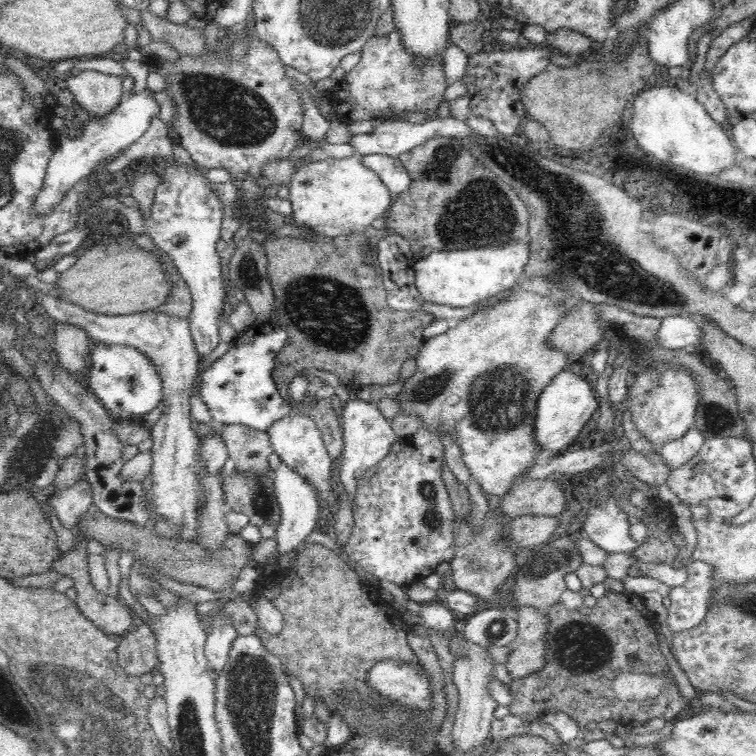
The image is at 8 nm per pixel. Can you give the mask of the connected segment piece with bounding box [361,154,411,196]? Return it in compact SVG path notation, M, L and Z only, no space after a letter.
M367 154L366 156L361 155L361 161L366 168L370 168L379 176L392 195L395 196L409 189L410 175L398 158L387 154Z

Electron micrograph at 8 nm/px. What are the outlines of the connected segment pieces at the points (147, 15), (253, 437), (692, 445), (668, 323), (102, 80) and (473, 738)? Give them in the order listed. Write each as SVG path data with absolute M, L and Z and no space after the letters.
M149 9L141 11L141 22L148 29L153 42L164 41L182 55L201 55L207 49L201 28L186 27L160 18Z
M230 424L224 426L222 436L228 449L230 468L236 472L253 472L256 476L271 474L269 456L273 446L266 432Z
M696 427L693 430L688 430L685 436L679 440L664 444L658 448L658 451L662 455L662 460L672 471L684 466L688 460L694 458L704 446L704 442L706 442L706 437Z
M668 316L661 320L655 348L685 349L702 344L702 329L687 316Z
M94 70L77 71L61 85L64 97L86 108L90 117L101 119L113 111L124 95L122 77Z
M464 638L460 642L460 648L465 652L465 657L458 657L453 662L453 682L459 692L459 707L451 730L451 740L456 750L461 752L478 748L490 740L492 712L499 705L492 698L488 688L490 681L493 681L496 676L492 670L493 658L488 655L485 647Z

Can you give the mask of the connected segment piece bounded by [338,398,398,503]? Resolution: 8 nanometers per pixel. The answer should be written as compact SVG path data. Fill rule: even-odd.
M358 399L348 401L343 408L343 459L339 464L339 478L344 485L350 502L354 503L356 484L363 477L363 474L380 460L390 455L392 446L397 442L397 437L390 426L391 421L382 415L378 405Z

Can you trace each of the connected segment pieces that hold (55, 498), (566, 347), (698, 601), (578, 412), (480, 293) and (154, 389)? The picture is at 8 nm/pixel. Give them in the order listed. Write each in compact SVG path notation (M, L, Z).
M85 475L74 486L66 487L66 490L56 490L48 496L49 504L56 511L60 524L68 530L74 531L78 520L84 516L84 512L93 505L93 492L91 484Z
M580 302L548 336L550 349L562 350L570 356L584 355L601 340L602 327L598 321L598 304Z
M696 559L686 567L687 584L672 587L668 595L671 605L667 608L666 628L674 635L696 628L704 620L712 595L713 568Z
M560 372L553 380L544 387L538 396L535 410L534 439L536 445L542 451L550 453L564 452L569 444L581 433L599 407L599 397L594 386L584 376L578 376L572 372Z
M529 241L510 242L510 246L484 246L468 250L432 251L425 258L412 261L415 285L424 298L432 304L452 308L474 306L505 290L512 290L520 278L530 256Z
M96 344L91 352L86 386L116 421L138 422L140 416L154 410L163 400L162 383L150 358L133 346Z

